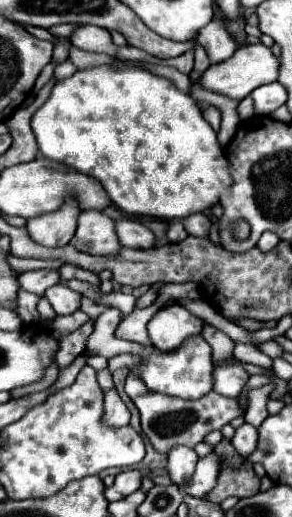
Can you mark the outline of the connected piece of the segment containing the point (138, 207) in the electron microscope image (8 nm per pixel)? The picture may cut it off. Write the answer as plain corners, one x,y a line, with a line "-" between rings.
100,65
100,67
90,67
90,69
78,69
72,77
58,81
48,97
48,101
34,113
32,117
32,131
36,135
38,141
38,149
46,159
58,161
66,167
76,169
78,173
84,173
88,177
94,177
96,181
102,183
102,187
106,189
110,201
122,209
128,215
144,215
144,217
154,217
154,219
164,219
164,221
182,221
194,213
202,213
210,207
214,207
220,201
222,191
230,189
234,185
234,175
230,171
230,163
218,143
216,131
210,127
210,123
202,117
200,107
196,105
196,101
186,95
184,91
176,89
168,79
152,75
148,71
142,69
124,69
124,71
114,71
108,65

